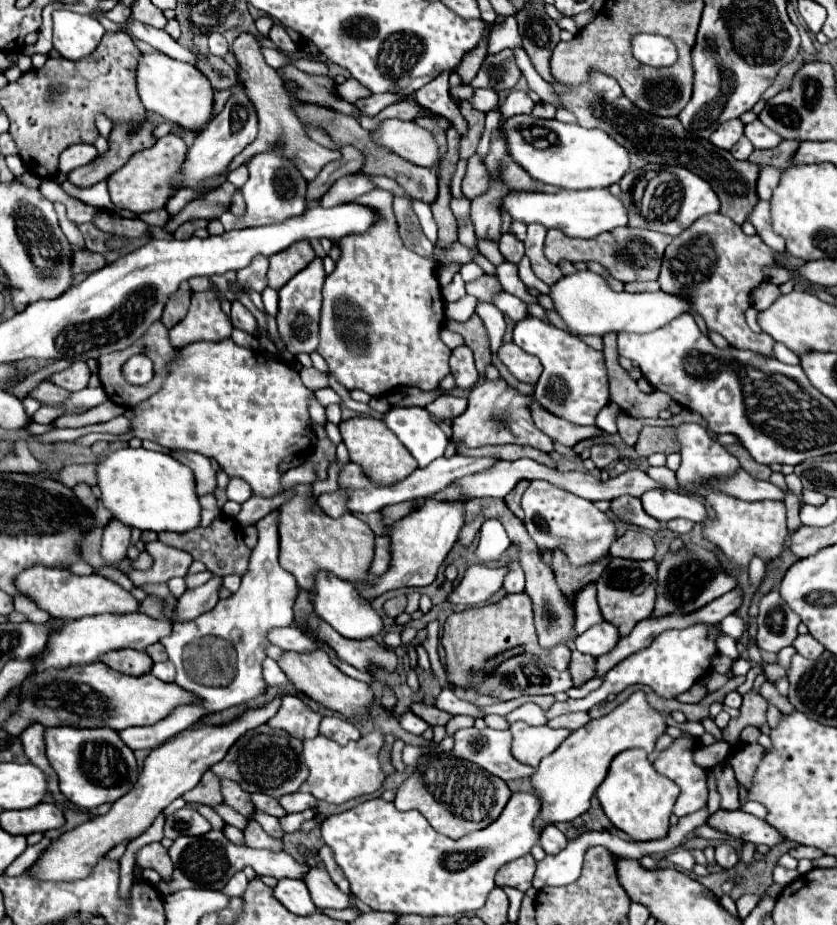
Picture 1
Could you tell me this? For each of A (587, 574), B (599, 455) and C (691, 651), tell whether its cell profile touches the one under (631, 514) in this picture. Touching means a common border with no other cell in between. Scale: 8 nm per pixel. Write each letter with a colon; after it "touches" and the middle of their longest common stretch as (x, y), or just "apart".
A: apart
B: apart
C: apart

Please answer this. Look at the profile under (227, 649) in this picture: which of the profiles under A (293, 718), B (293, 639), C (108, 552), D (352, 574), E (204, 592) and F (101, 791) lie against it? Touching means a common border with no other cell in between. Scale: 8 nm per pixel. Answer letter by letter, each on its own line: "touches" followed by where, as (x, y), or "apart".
A: apart
B: touches (276, 629)
C: apart
D: touches (279, 552)
E: touches (198, 615)
F: touches (124, 742)

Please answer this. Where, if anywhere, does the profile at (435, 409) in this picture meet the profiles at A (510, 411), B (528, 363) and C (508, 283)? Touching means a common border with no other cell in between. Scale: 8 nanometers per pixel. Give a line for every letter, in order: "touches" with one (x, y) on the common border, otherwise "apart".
A: touches (461, 412)
B: apart
C: apart

